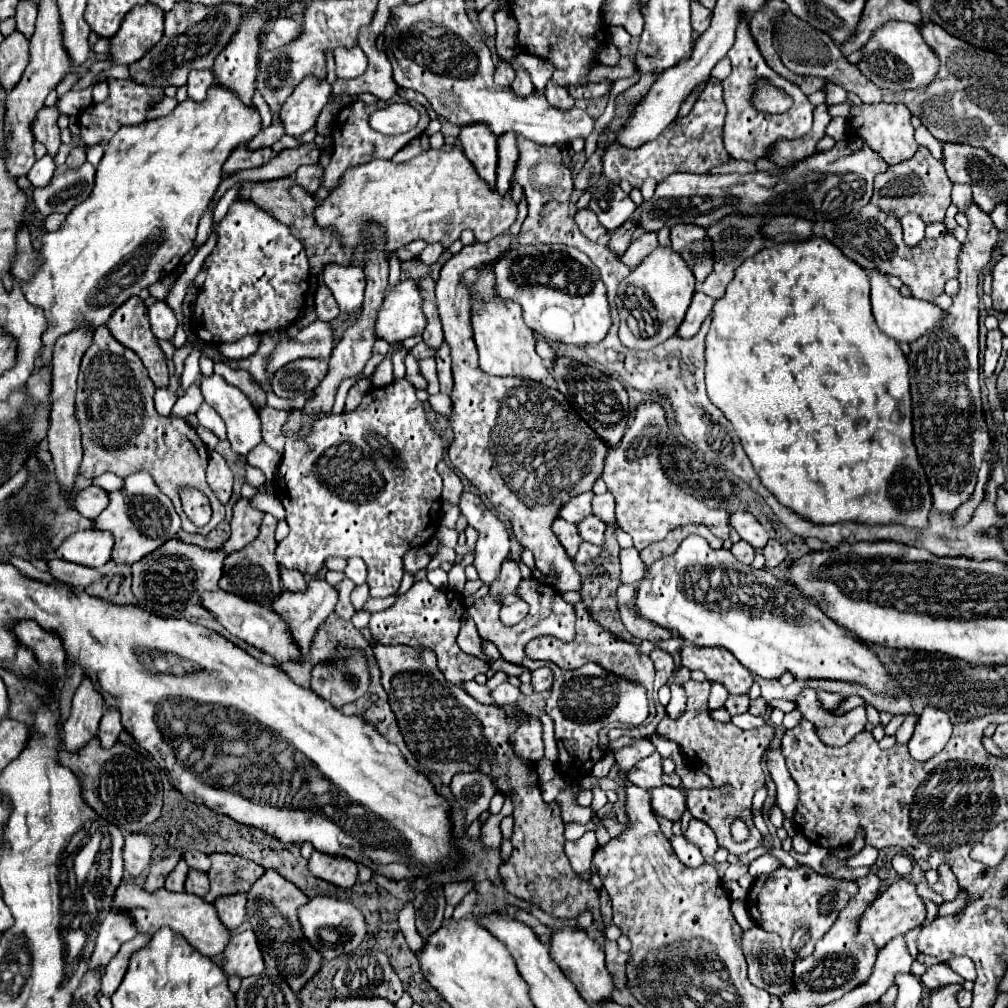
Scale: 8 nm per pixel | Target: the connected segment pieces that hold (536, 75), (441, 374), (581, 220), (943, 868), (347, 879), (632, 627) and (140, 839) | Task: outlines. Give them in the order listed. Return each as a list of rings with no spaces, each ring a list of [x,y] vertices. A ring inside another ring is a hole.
[[[523,52],[523,54],[515,60],[513,68],[519,68],[519,66],[523,66],[523,68],[531,74],[531,80],[533,80],[533,84],[535,84],[535,90],[539,90],[539,92],[543,92],[545,84],[549,82],[549,78],[551,78],[551,74],[553,74],[553,70],[555,70],[551,62],[547,62],[547,60],[543,60],[543,58],[537,58],[537,56],[531,56],[531,54],[527,54],[527,52]]]
[[[443,342],[439,351],[435,355],[436,373],[439,380],[440,392],[450,395],[453,388],[453,377],[451,370],[451,355],[449,346]]]
[[[589,208],[579,210],[579,212],[575,214],[575,222],[577,222],[581,234],[587,236],[591,242],[597,242],[597,238],[607,232],[603,226],[599,226],[599,222],[595,220],[595,214],[593,214]]]
[[[943,862],[943,864],[939,864],[937,872],[939,872],[939,880],[931,886],[931,890],[941,894],[945,900],[955,900],[959,894],[959,884],[957,884],[955,874],[951,872],[951,866],[947,862]]]
[[[313,852],[309,858],[309,874],[337,888],[351,888],[357,882],[357,868],[353,860],[333,858],[321,852]]]
[[[617,604],[619,614],[621,614],[621,622],[625,624],[625,628],[639,640],[669,640],[669,632],[663,630],[659,624],[653,624],[651,620],[645,620],[643,616],[639,616],[635,612],[635,604]]]
[[[129,834],[125,836],[125,846],[123,846],[123,860],[125,860],[125,870],[137,878],[145,868],[151,864],[151,836],[147,834]]]

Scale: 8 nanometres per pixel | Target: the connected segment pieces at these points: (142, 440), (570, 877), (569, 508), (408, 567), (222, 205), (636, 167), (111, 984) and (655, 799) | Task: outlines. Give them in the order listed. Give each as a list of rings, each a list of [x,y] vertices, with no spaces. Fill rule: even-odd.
[[[100,326],[95,330],[93,346],[87,348],[79,370],[79,388],[75,396],[75,416],[81,424],[83,434],[83,460],[79,474],[85,478],[97,478],[103,472],[113,472],[119,478],[131,472],[145,470],[155,480],[157,488],[171,498],[175,511],[181,518],[181,528],[188,533],[209,534],[223,518],[225,506],[219,504],[217,496],[205,482],[205,468],[209,462],[209,450],[183,418],[163,418],[153,408],[155,386],[147,376],[147,370],[139,356],[123,348],[107,330]],[[179,486],[197,486],[207,494],[213,516],[203,528],[189,522],[179,500]]]
[[[373,644],[373,656],[381,670],[381,684],[389,694],[403,738],[419,764],[429,772],[435,772],[443,784],[449,784],[457,772],[487,772],[493,776],[497,790],[513,798],[513,854],[509,862],[501,866],[505,890],[555,918],[577,918],[581,912],[591,912],[597,930],[603,932],[605,924],[599,912],[599,892],[571,868],[563,850],[565,824],[559,816],[559,806],[555,802],[543,802],[533,766],[523,764],[511,752],[509,736],[511,728],[515,728],[511,718],[497,706],[483,706],[461,686],[447,682],[429,650],[413,650],[401,644]]]
[[[583,492],[579,496],[573,496],[567,504],[561,506],[557,516],[567,522],[577,524],[579,520],[583,520],[585,516],[591,514],[591,498],[593,498],[593,492]]]
[[[413,548],[411,552],[407,552],[403,556],[404,571],[409,573],[415,573],[423,568],[427,568],[431,557],[425,550],[421,548]]]
[[[241,181],[233,185],[217,203],[213,213],[213,224],[218,224],[227,213],[231,204],[236,200],[238,189],[245,183]]]
[[[709,82],[695,102],[689,116],[675,120],[663,134],[659,134],[653,142],[643,144],[637,150],[619,148],[619,144],[611,144],[603,156],[603,174],[609,180],[621,182],[627,180],[633,188],[639,188],[645,178],[665,180],[673,172],[691,172],[691,174],[707,174],[713,166],[727,162],[727,150],[723,148],[723,120],[725,120],[725,102],[721,84]]]
[[[137,934],[133,940],[129,940],[127,944],[123,944],[123,948],[117,952],[117,956],[111,960],[111,964],[107,964],[105,976],[103,976],[103,988],[101,988],[101,992],[105,996],[111,996],[119,988],[119,984],[121,984],[125,972],[127,972],[131,954],[137,952],[139,948],[143,948],[145,944],[147,944],[147,936],[139,936]]]
[[[659,786],[651,790],[651,808],[657,816],[677,822],[685,812],[685,794],[679,788]]]

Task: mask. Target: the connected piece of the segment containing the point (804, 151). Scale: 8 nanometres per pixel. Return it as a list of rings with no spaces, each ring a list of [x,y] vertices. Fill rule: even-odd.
[[[819,104],[815,106],[813,110],[813,118],[817,118],[813,122],[813,128],[811,132],[807,132],[803,138],[799,140],[791,140],[791,142],[785,142],[785,144],[775,144],[771,150],[769,150],[769,160],[775,162],[775,164],[793,164],[793,162],[799,162],[799,160],[805,160],[807,156],[811,156],[811,152],[815,152],[815,144],[825,136],[825,126],[829,124],[829,114],[827,114],[827,106],[825,104]]]

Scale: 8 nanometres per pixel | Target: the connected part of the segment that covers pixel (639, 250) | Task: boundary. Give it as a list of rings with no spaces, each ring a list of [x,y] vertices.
[[[641,232],[641,234],[631,242],[631,246],[627,248],[627,252],[621,256],[621,258],[623,258],[621,262],[633,270],[635,266],[641,264],[641,260],[643,260],[653,248],[657,248],[657,234],[655,234],[655,232]]]

